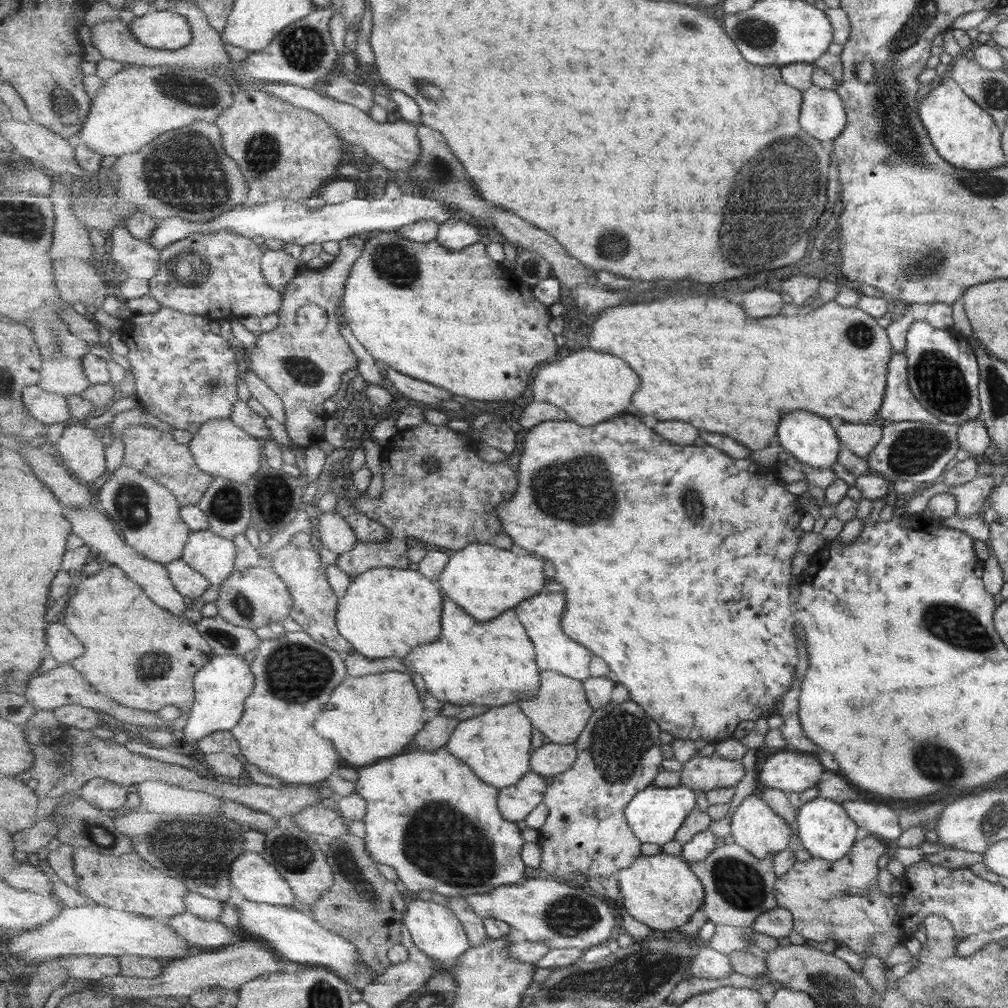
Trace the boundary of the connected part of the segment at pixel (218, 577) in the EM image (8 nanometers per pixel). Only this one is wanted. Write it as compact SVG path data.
M211 529L192 531L182 559L198 570L210 584L223 584L236 569L238 547Z

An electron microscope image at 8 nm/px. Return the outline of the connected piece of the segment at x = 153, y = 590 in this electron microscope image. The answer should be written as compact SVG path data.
M93 503L78 509L64 505L64 510L66 517L70 519L72 526L74 526L74 533L92 547L96 554L101 556L103 563L117 565L126 572L131 580L138 582L159 606L162 606L165 610L170 610L179 617L184 616L183 614L187 610L185 596L175 588L169 576L169 571L164 564L148 559L134 546L128 545L126 541L121 540L121 536L115 532L113 521L109 521L105 515L101 514L101 510L95 508Z

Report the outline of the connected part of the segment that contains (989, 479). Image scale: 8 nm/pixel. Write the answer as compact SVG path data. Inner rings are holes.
M975 476L965 484L950 487L943 481L937 481L935 484L928 488L922 488L919 491L919 500L915 500L913 494L913 500L910 500L909 496L909 512L921 512L921 508L925 508L925 504L921 504L921 498L925 496L931 498L935 494L941 494L942 492L948 492L953 495L956 502L956 514L958 517L971 518L978 510L985 508L986 498L990 493L990 490L998 482L999 477L993 478L992 476ZM921 504L921 506L919 506Z

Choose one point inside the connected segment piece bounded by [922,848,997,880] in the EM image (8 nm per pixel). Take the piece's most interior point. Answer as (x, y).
(951, 858)

